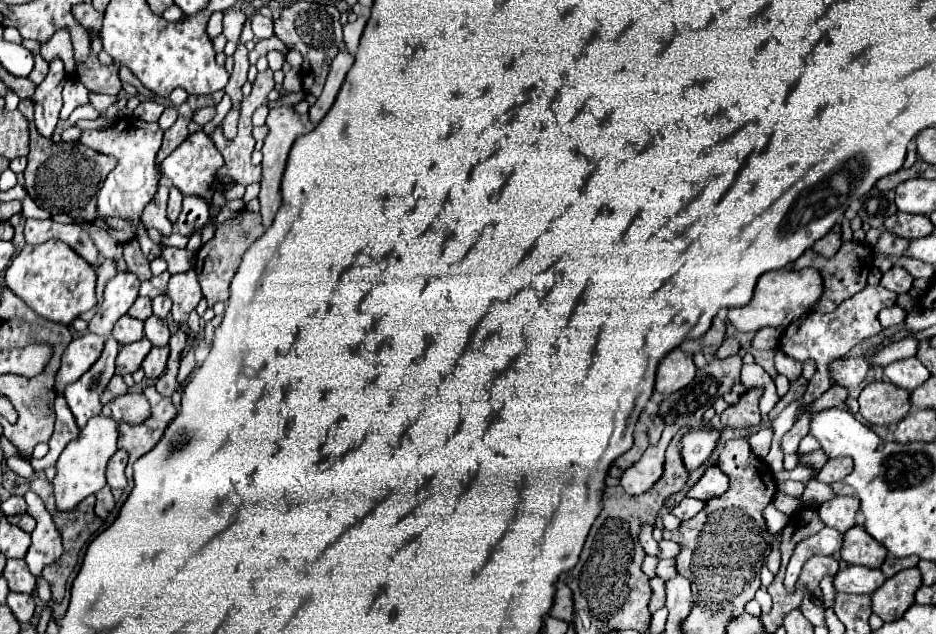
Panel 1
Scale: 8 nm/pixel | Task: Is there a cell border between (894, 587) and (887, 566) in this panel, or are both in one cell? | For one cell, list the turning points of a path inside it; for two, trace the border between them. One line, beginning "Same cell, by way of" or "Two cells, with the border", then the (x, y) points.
Two cells, with the border (887, 578), (893, 577), (894, 575), (896, 575), (896, 573), (902, 572), (904, 569), (917, 568)

